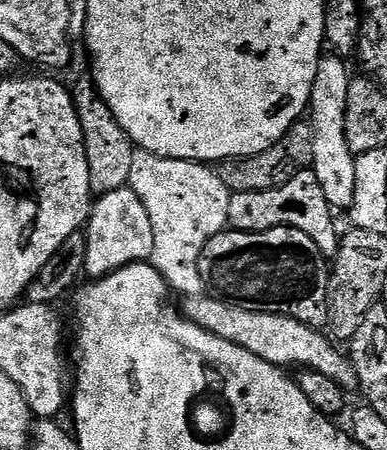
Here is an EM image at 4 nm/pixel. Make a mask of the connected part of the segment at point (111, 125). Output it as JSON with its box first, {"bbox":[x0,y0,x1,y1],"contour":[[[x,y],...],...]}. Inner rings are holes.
{"bbox":[63,48,135,195],"contour":[[[74,48],[73,58],[63,70],[63,84],[75,103],[75,111],[79,115],[79,127],[83,127],[87,171],[91,171],[91,187],[94,194],[102,195],[126,188],[131,179],[131,159],[135,146],[127,131],[119,127],[111,107],[107,107],[107,103],[97,89],[88,49]]]}

